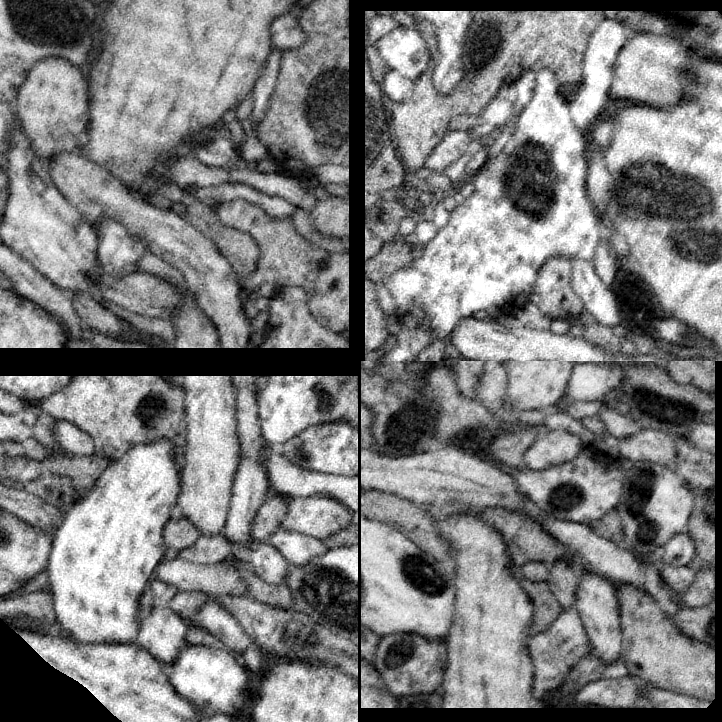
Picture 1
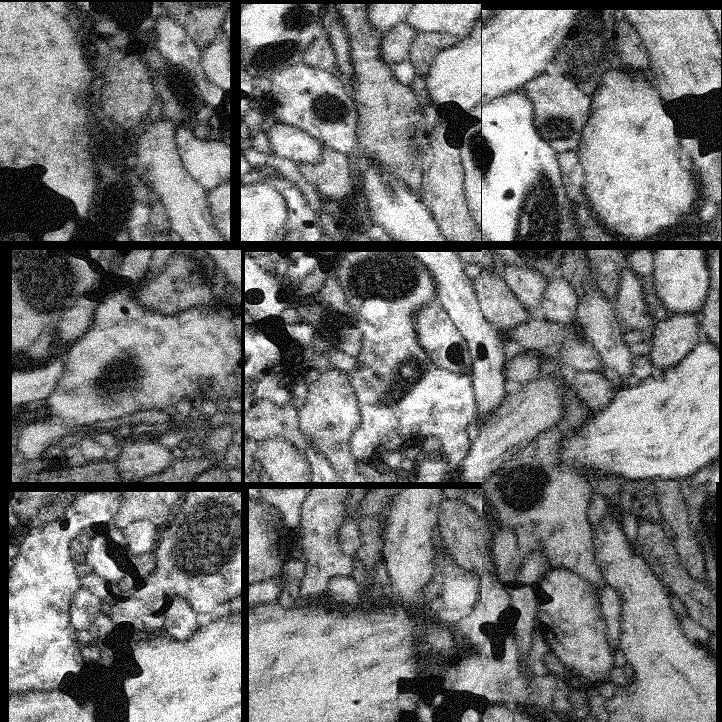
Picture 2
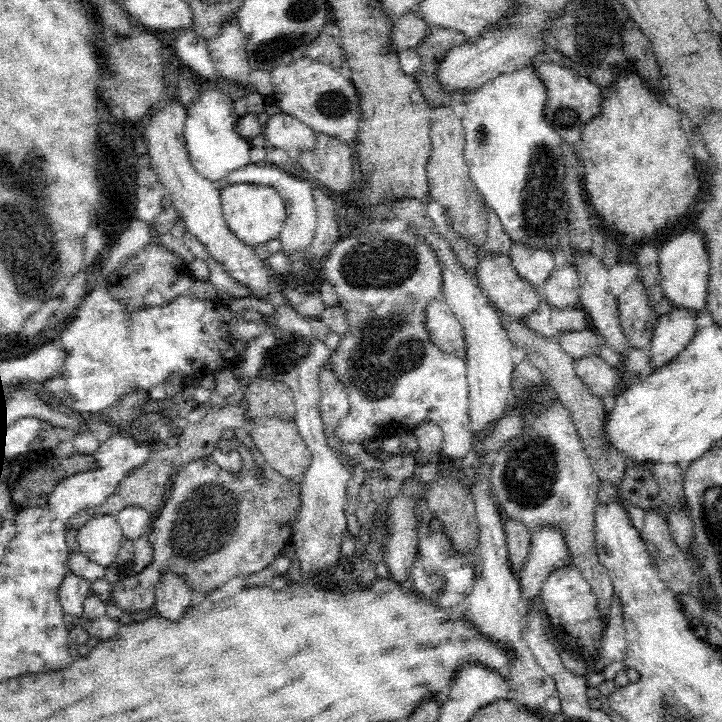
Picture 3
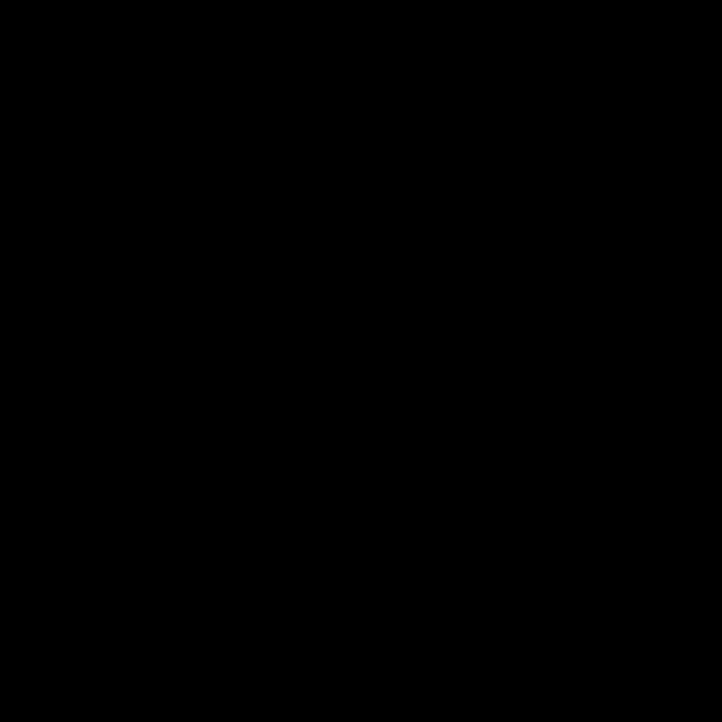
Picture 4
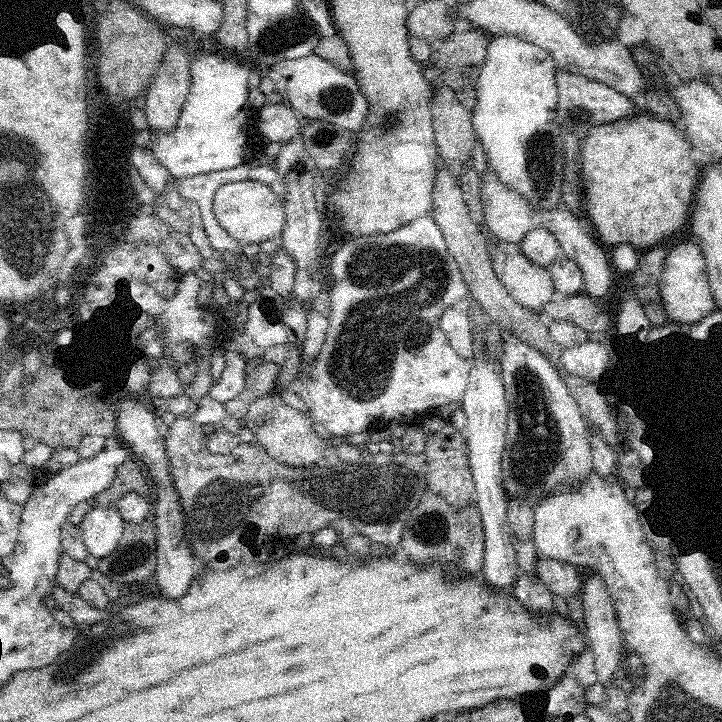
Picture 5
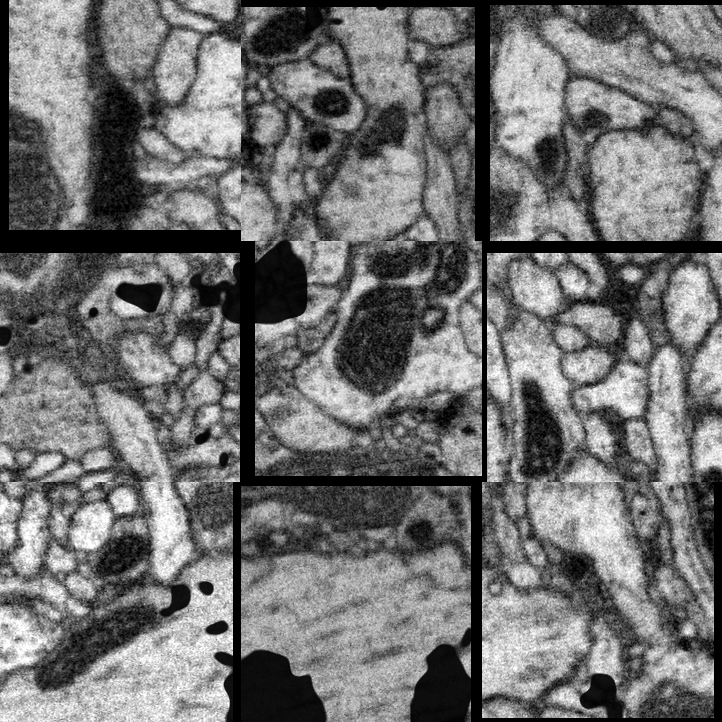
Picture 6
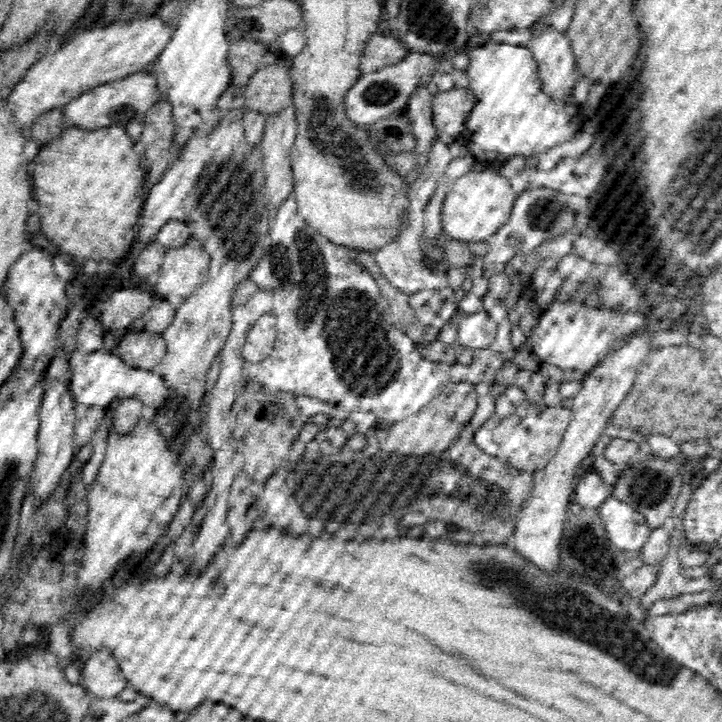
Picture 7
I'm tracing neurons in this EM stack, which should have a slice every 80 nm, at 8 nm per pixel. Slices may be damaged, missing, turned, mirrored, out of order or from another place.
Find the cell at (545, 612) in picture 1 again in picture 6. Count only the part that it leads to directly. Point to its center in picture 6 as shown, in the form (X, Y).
(459, 64)

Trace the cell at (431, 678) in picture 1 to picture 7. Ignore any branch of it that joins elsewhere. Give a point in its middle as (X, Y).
(119, 104)

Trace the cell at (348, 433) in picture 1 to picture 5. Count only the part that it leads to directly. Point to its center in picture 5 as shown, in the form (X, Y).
(455, 323)

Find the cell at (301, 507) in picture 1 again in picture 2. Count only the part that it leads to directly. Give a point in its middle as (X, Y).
(491, 295)

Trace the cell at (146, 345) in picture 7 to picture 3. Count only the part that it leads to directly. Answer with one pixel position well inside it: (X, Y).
(599, 375)

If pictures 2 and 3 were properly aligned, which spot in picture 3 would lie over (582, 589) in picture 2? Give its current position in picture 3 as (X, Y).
(588, 589)

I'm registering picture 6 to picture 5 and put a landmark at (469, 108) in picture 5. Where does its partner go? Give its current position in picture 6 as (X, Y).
(462, 114)

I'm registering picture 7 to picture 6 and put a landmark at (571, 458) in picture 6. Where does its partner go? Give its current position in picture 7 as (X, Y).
(155, 446)

